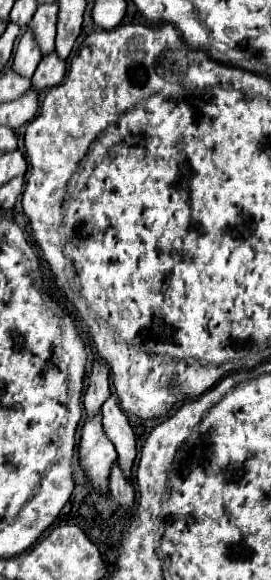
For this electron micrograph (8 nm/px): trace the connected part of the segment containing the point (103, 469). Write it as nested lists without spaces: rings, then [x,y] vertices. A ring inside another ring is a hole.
[[[102,414],[86,418],[80,436],[80,466],[94,490],[108,490],[108,470],[116,458],[114,444],[102,428]]]

